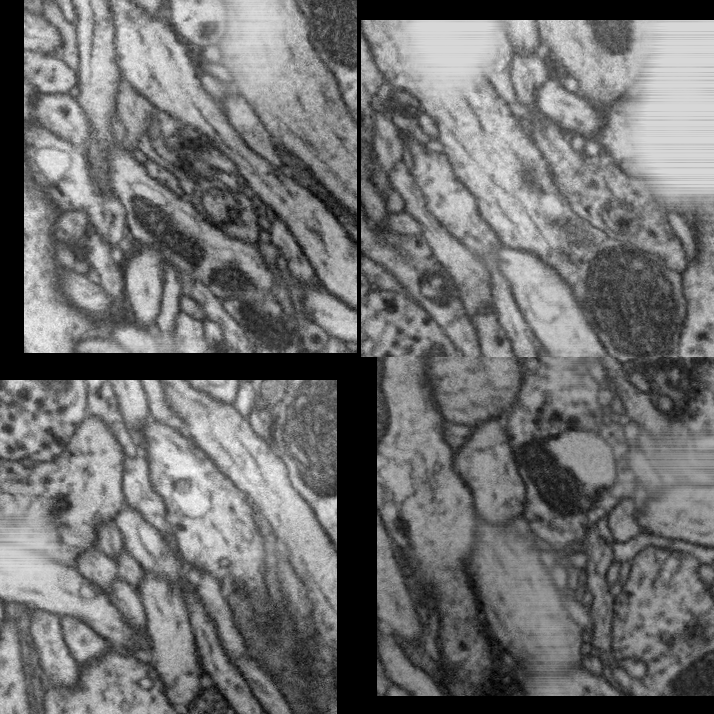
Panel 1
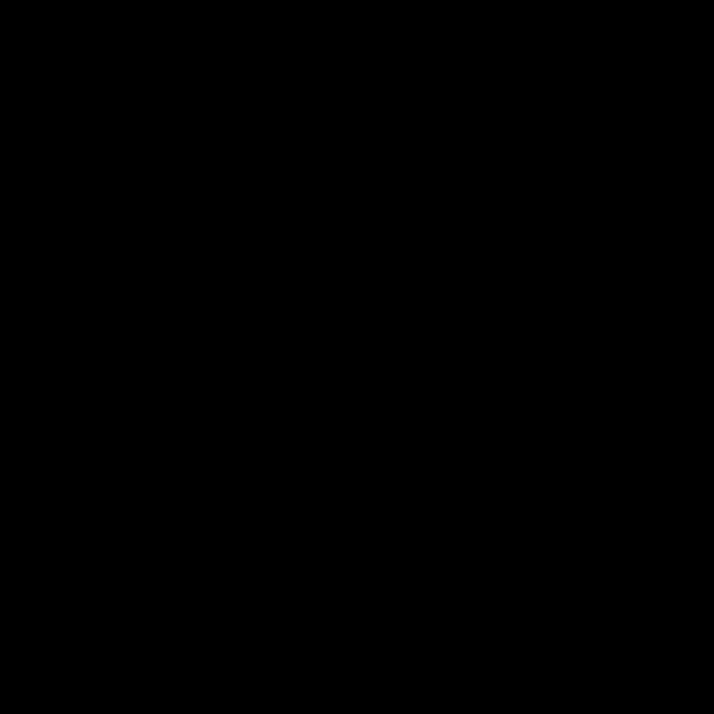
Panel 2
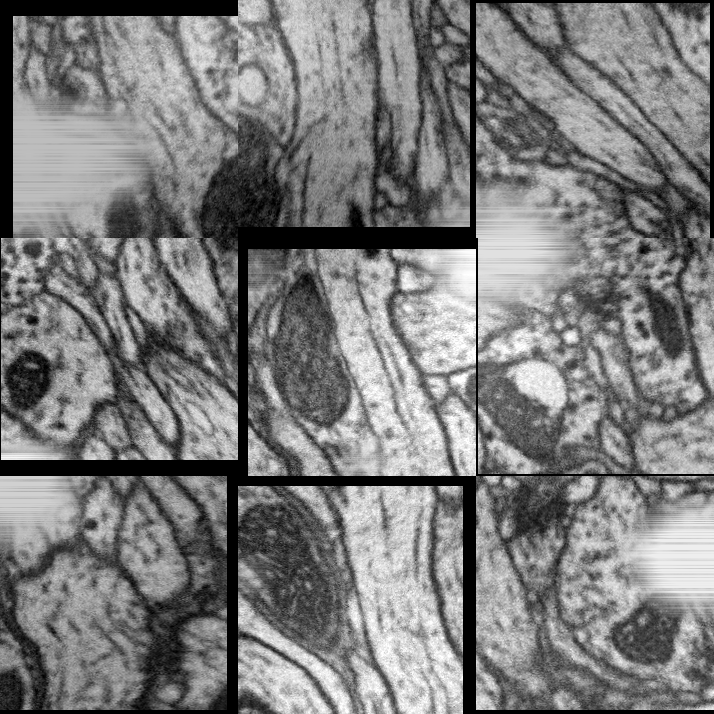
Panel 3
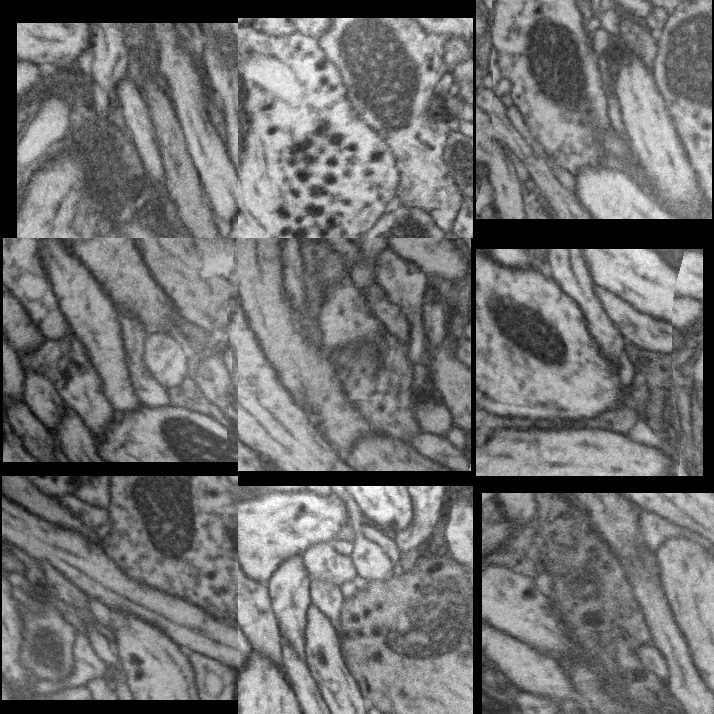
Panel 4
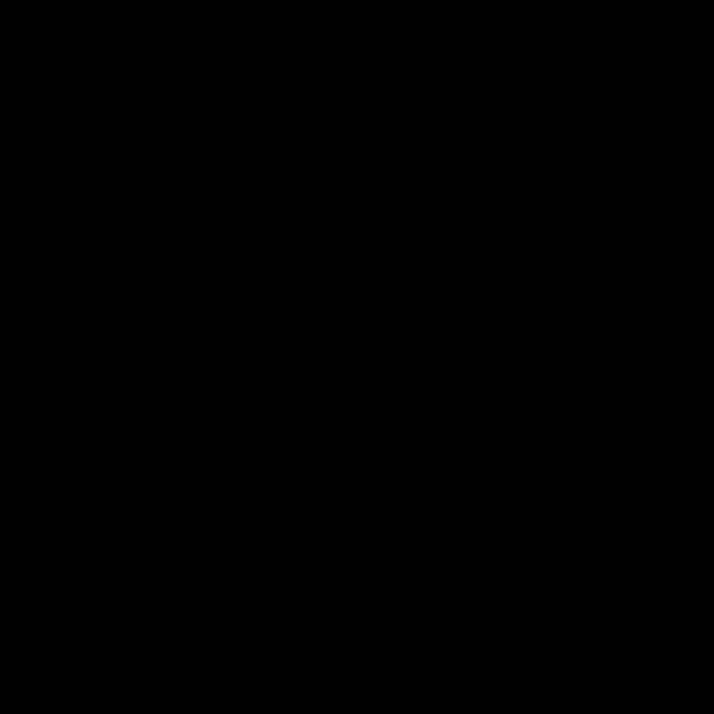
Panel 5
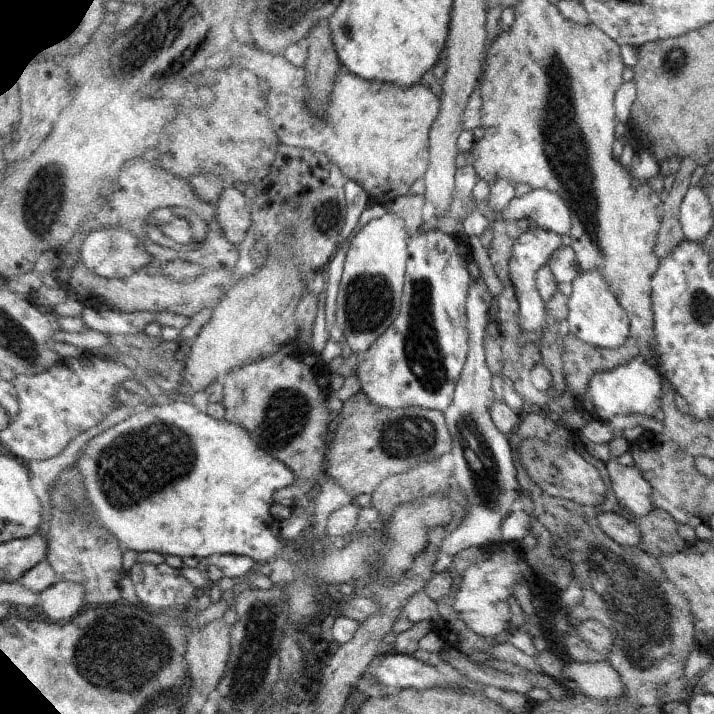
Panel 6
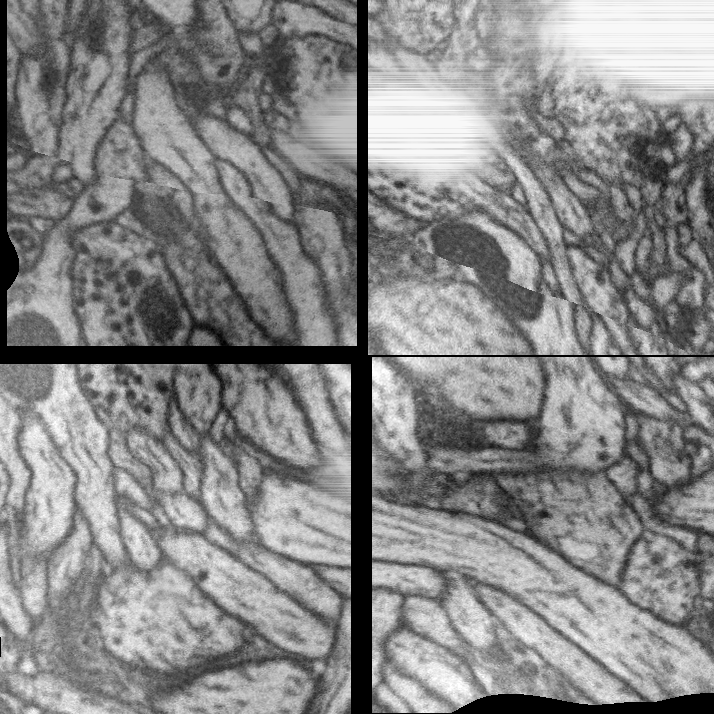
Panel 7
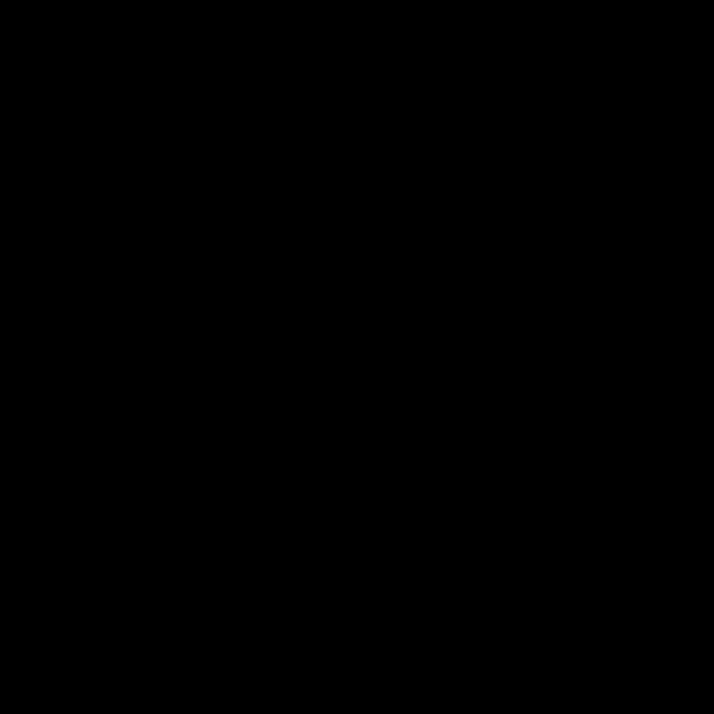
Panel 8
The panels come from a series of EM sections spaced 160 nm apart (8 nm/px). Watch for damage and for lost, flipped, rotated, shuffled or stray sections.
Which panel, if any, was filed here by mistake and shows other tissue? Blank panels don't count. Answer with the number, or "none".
6

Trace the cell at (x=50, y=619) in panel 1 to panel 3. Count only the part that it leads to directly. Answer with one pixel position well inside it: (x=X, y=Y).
(x=29, y=551)

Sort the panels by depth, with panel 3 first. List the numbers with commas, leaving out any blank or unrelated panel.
3, 1, 7, 4

